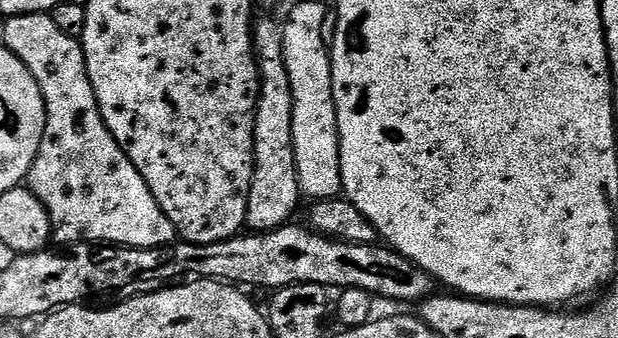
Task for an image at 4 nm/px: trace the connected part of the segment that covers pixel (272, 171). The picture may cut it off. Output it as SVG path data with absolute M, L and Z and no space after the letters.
M270 17L253 22L254 58L258 60L258 106L254 112L254 174L248 191L245 228L270 233L287 224L298 209L298 176L292 139L292 82L284 67L281 24Z

